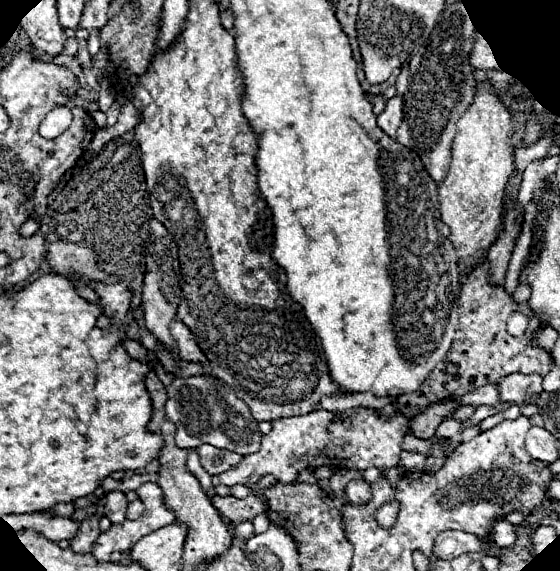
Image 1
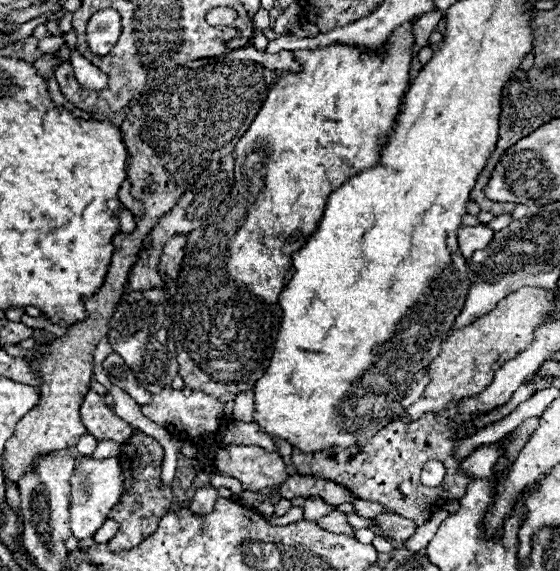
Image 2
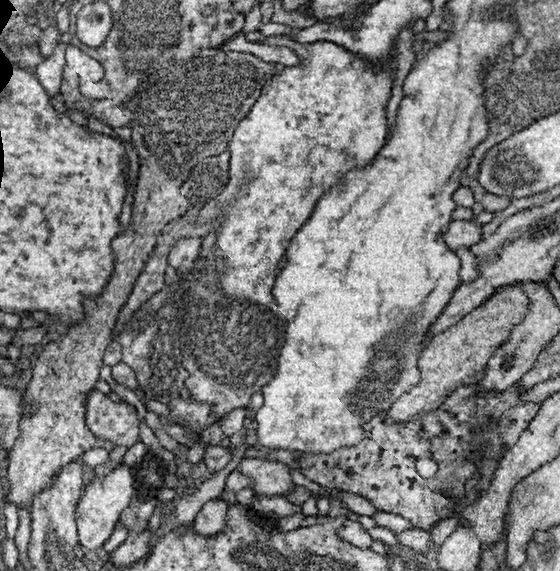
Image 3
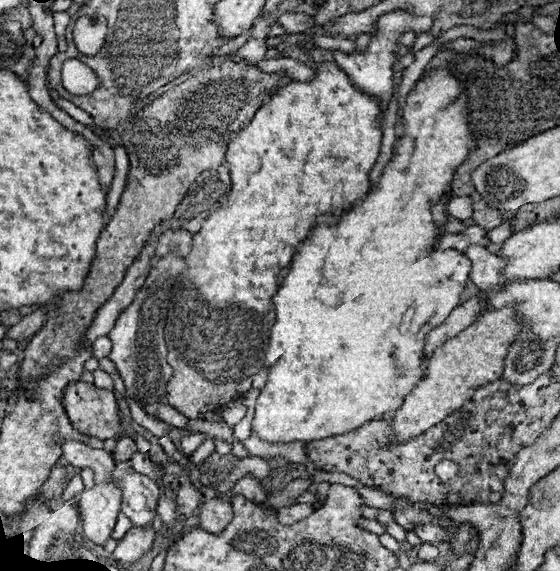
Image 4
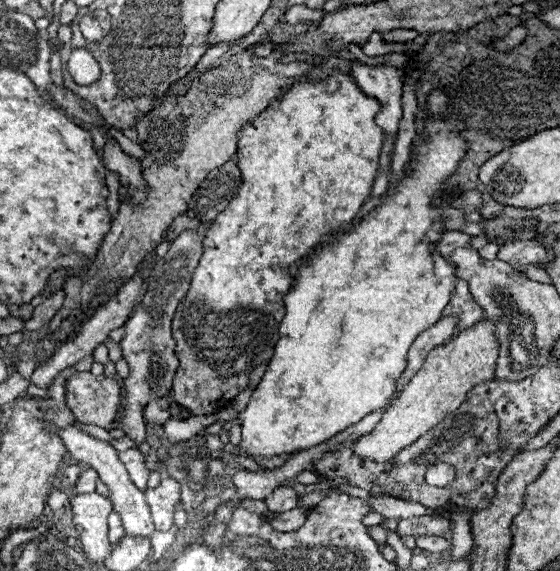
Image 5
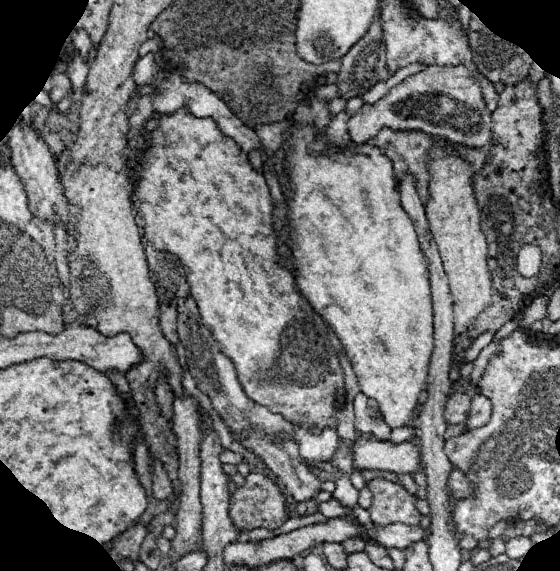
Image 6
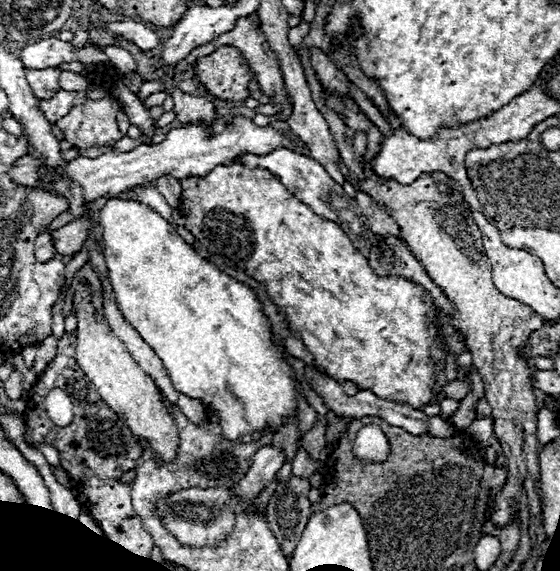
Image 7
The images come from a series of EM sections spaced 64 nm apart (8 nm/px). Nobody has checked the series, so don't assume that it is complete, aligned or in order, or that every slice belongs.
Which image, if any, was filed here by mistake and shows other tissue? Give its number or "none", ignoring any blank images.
none

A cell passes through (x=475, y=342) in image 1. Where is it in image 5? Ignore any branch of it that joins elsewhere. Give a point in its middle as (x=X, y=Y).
(x=498, y=419)

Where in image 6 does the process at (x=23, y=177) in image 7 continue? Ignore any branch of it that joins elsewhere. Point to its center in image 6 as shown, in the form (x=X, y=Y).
(x=460, y=487)

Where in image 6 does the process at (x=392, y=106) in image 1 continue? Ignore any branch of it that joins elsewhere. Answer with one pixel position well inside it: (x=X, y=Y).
(x=338, y=136)

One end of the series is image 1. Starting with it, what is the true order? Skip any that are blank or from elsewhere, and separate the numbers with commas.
1, 2, 3, 4, 5, 6, 7

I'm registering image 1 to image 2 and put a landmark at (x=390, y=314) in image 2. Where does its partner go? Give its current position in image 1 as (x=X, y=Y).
(x=380, y=232)

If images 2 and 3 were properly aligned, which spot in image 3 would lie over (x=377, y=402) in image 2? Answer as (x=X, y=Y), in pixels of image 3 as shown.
(x=371, y=395)

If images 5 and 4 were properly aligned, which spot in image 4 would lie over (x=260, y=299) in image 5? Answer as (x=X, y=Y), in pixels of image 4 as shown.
(x=252, y=304)

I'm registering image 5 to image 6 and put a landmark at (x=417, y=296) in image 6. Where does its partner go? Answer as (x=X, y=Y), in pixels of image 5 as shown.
(x=350, y=404)

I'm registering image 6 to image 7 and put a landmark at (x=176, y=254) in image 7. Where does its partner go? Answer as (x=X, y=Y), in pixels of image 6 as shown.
(x=364, y=354)

